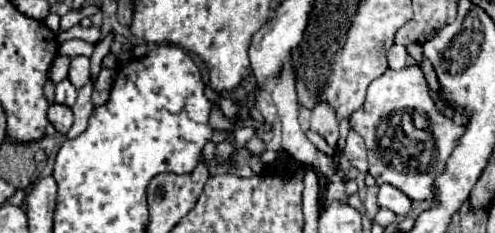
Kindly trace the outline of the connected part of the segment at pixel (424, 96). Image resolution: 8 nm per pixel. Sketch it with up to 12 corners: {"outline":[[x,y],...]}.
{"outline":[[418,66],[386,70],[350,116],[376,184],[432,200],[464,126]]}

